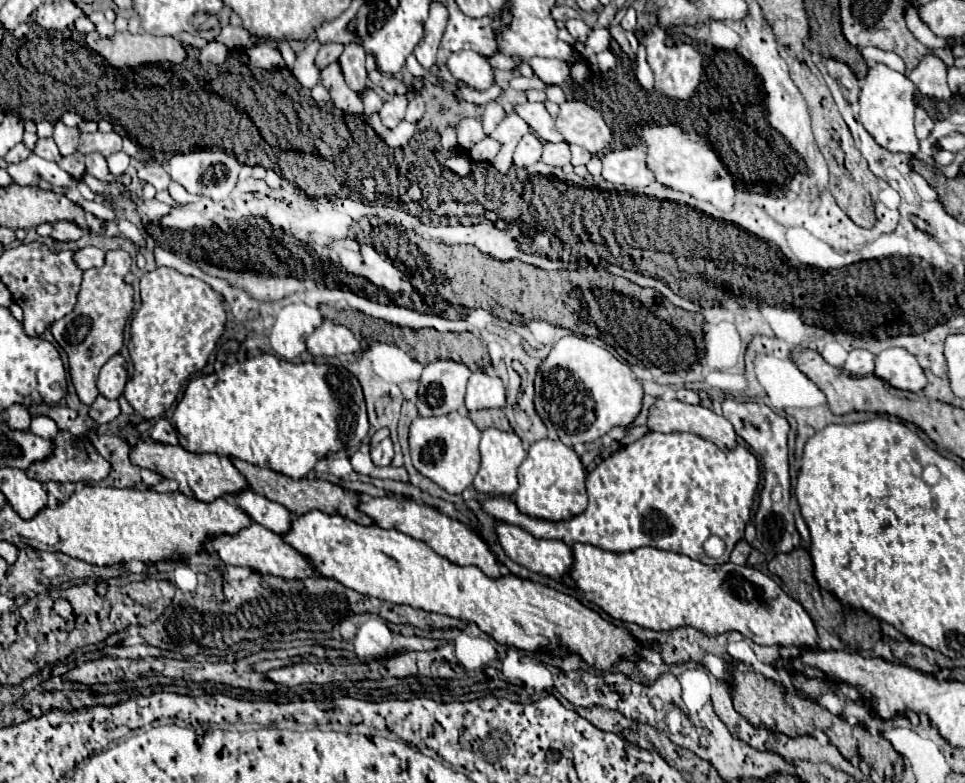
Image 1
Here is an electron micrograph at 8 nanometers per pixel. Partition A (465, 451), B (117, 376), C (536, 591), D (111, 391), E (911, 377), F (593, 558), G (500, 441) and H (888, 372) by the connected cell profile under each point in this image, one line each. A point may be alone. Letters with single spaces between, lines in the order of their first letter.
A
B D
C
E H
F
G

